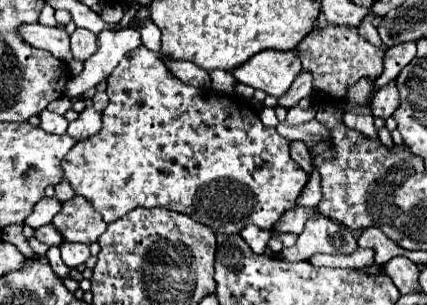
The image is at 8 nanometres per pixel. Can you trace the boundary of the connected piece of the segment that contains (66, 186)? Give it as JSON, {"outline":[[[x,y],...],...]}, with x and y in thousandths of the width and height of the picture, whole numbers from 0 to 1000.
{"outline":[[[157,590],[143,593],[129,613],[129,646],[143,662],[159,659],[176,643],[176,630],[171,626],[164,600]]]}

